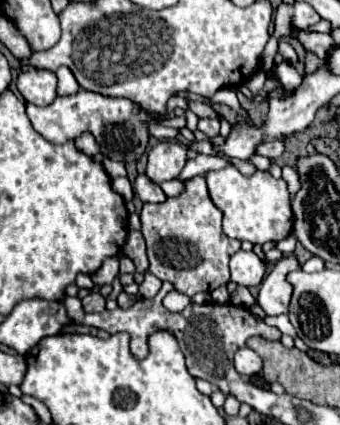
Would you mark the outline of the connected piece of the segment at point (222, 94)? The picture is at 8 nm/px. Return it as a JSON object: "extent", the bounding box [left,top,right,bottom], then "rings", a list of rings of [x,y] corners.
{"extent":[209,88,253,125],"rings":[[[228,88],[220,89],[209,99],[209,101],[211,103],[221,103],[229,106],[237,111],[240,115],[244,116],[250,125],[253,125],[250,117],[248,117],[248,114],[244,111],[244,109],[242,109],[242,107],[240,107],[240,103],[235,91],[232,91]]]}

